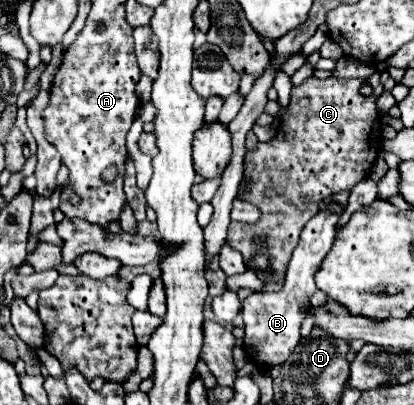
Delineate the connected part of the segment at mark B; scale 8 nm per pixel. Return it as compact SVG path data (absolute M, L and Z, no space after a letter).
M329 202L327 210L317 212L317 216L313 216L313 220L307 222L307 226L301 232L301 240L287 266L285 284L279 290L279 294L253 292L249 298L243 300L243 308L241 308L241 316L245 322L243 348L253 362L265 364L265 368L273 366L273 364L283 364L289 358L289 354L295 350L295 346L299 344L299 338L301 338L299 328L309 312L309 306L311 306L309 298L317 290L313 276L315 276L317 268L321 266L321 260L333 246L333 240L337 234L337 224L339 224L339 218L343 212L345 212L343 204Z

